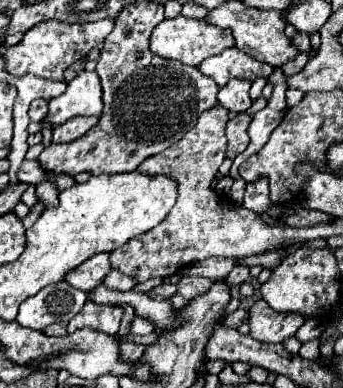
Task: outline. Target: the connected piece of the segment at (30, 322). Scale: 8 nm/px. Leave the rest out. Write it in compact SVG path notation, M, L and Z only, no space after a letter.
M66 282L50 284L20 304L16 322L32 330L44 330L56 322L70 322L86 300L86 292L76 290Z

